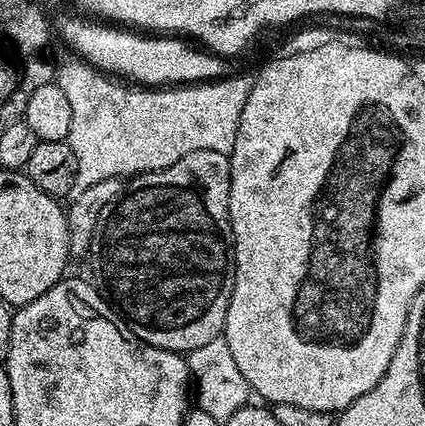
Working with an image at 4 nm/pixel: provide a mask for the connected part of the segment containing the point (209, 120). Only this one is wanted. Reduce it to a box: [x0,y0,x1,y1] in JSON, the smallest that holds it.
[56,60,252,191]

